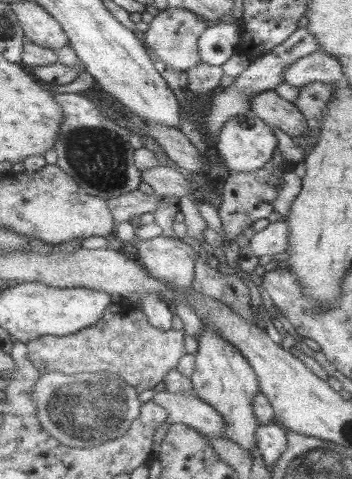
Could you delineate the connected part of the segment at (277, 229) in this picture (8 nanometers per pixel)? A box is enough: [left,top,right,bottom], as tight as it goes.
[239,220,289,258]

